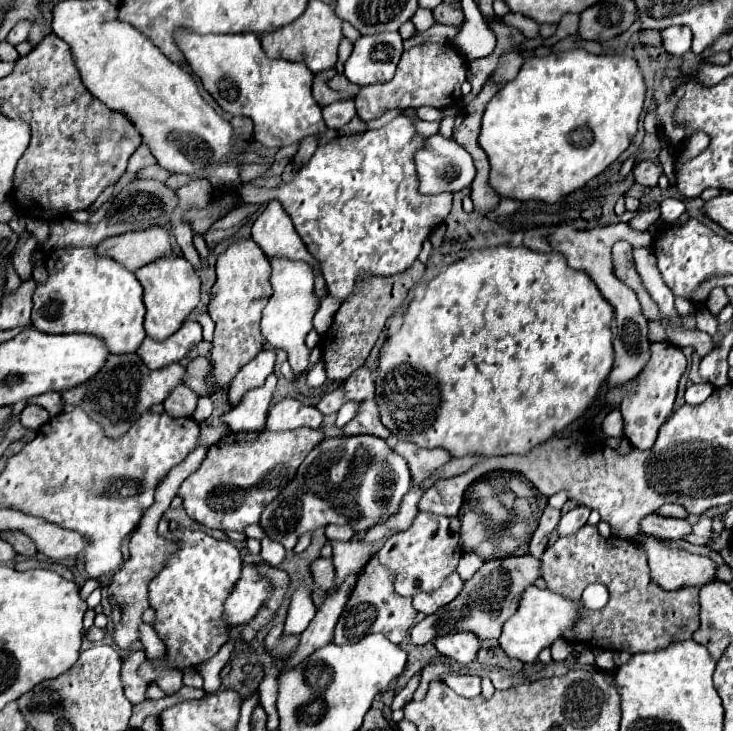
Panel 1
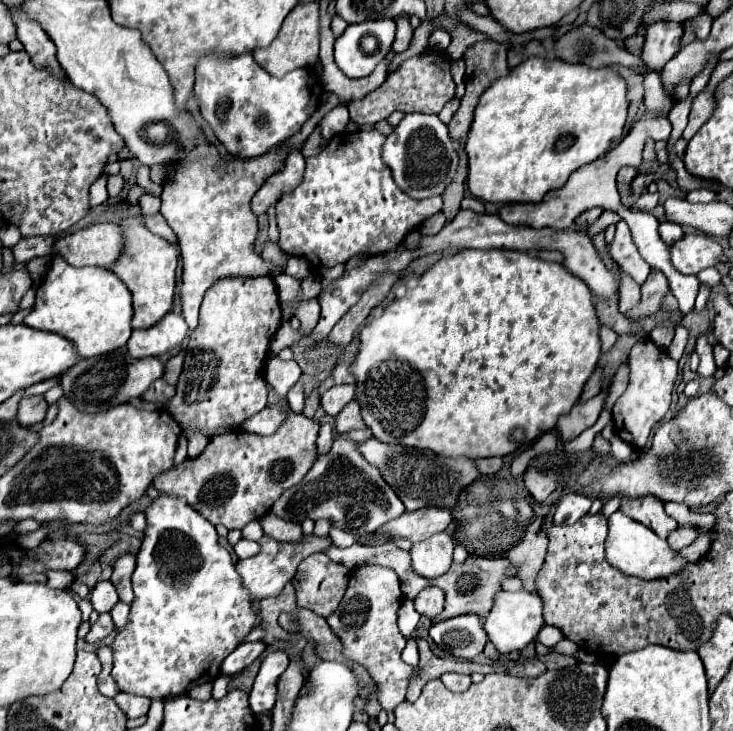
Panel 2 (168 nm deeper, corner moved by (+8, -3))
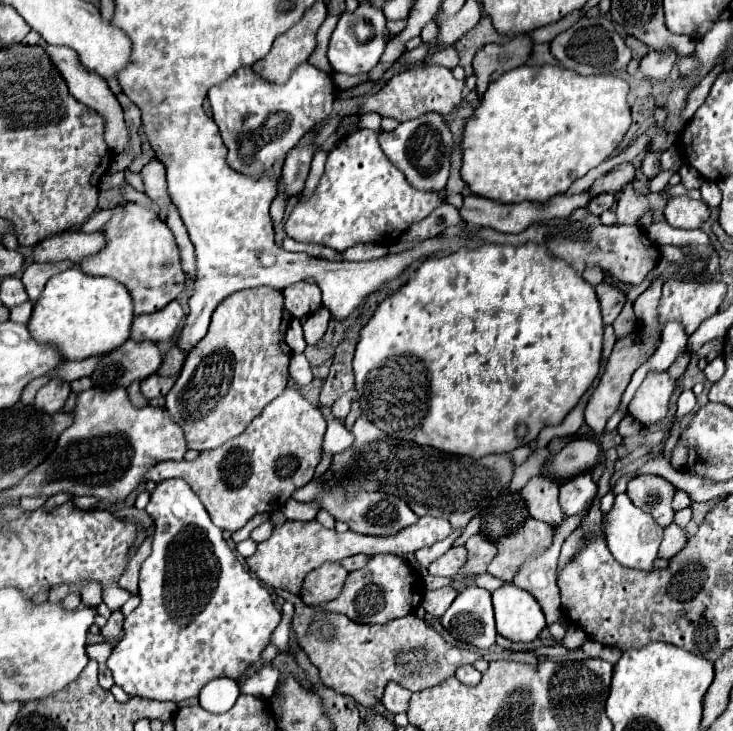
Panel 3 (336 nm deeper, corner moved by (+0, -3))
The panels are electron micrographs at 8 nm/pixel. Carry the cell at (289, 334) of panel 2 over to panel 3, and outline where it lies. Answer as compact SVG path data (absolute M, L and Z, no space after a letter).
M324 306L320 310L316 310L314 314L310 314L308 320L304 322L304 338L306 338L306 342L316 344L324 336L324 332L328 328L328 322L330 322L330 310L324 308Z

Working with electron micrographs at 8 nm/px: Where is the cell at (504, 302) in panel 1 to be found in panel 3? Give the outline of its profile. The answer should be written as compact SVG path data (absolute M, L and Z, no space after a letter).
M528 242L518 248L508 244L480 244L476 248L460 248L442 258L426 258L418 266L416 276L392 296L388 296L384 302L380 302L368 324L360 330L358 344L354 350L358 402L362 414L388 436L412 440L416 444L428 444L444 452L472 458L482 458L486 454L506 454L518 446L532 444L544 426L560 424L564 416L578 404L582 394L592 386L600 370L602 330L604 324L594 286L590 286L582 276L578 276L564 260L548 254L544 246L536 246L534 242Z

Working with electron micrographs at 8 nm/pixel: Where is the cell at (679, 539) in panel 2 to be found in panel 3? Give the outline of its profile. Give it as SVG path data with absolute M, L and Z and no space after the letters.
M672 524L672 526L666 526L664 528L664 538L662 538L662 544L660 544L660 550L658 550L658 558L666 558L670 560L672 556L676 556L686 544L686 534L680 526Z

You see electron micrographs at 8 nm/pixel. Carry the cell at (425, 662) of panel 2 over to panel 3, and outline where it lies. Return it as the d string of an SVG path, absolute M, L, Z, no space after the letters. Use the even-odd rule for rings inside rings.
M276 590L276 594L296 606L294 632L296 632L298 644L310 656L312 664L316 664L320 668L322 682L328 688L332 688L332 690L336 690L340 694L352 696L356 702L360 702L360 704L364 704L368 708L372 708L376 702L380 702L388 682L396 682L396 684L404 686L404 688L408 688L412 692L420 692L424 688L432 688L434 684L440 684L440 682L448 680L450 676L454 676L456 668L460 668L462 664L474 664L480 657L484 657L488 661L506 659L518 661L519 659L525 663L532 664L532 652L536 654L536 657L543 656L556 662L567 660L569 655L569 650L559 644L555 646L540 646L532 651L502 651L502 648L497 644L486 650L476 648L476 652L464 650L464 648L458 648L454 644L448 644L432 626L428 626L424 620L416 618L414 614L408 614L404 618L396 618L396 620L380 624L380 626L364 626L364 624L352 622L344 614L332 614L332 624L336 626L336 636L334 636L334 640L324 640L322 636L308 634L308 626L310 626L314 614L318 614L322 610L314 610L310 606L304 606L304 602L298 596L294 596L294 594L286 592L286 590ZM418 646L424 646L428 650L426 664L416 674L402 672L398 668L398 664L396 664L398 652L400 650L414 650Z

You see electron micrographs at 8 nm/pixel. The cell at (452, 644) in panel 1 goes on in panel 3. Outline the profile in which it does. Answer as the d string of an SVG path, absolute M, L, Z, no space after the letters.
M480 586L464 588L442 616L442 624L456 640L474 644L478 648L490 648L498 634L490 592Z

